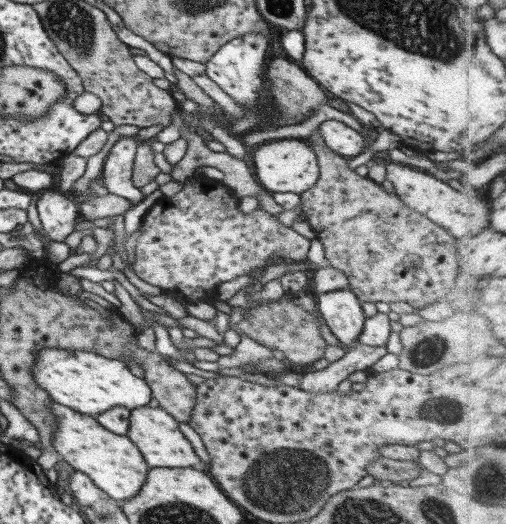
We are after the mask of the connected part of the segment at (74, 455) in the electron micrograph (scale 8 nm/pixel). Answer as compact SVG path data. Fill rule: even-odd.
M56 402L49 403L49 413L53 415L57 427L51 435L52 448L60 455L62 468L84 473L98 489L118 502L138 493L149 467L126 436L116 435L104 429L94 417Z

